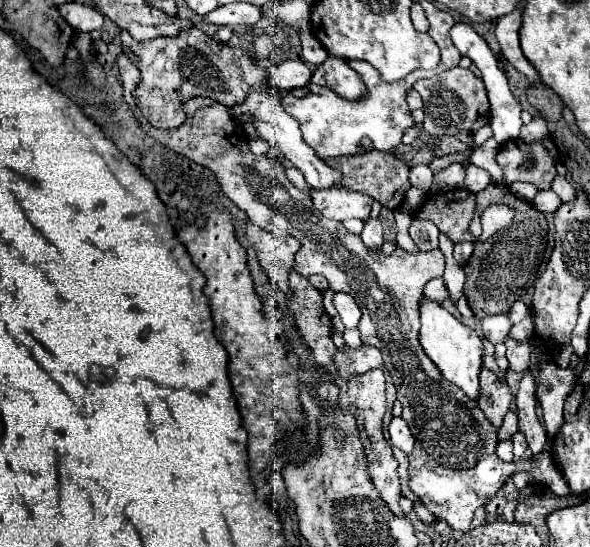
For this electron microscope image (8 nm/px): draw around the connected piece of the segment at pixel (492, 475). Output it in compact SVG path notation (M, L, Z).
M197 97L185 103L185 113L185 123L169 131L151 127L145 117L137 115L137 119L143 131L157 143L211 169L223 193L247 213L251 223L263 227L263 221L269 221L273 227L299 239L301 249L295 255L293 267L297 273L303 277L313 273L325 275L333 291L345 291L357 299L363 313L359 321L361 341L381 349L385 367L397 385L403 419L409 423L417 441L409 453L409 489L439 521L449 523L457 531L469 531L475 509L485 505L501 489L505 479L521 469L533 473L537 481L547 483L555 495L571 495L569 483L565 483L565 477L549 461L545 451L535 455L533 461L501 461L495 455L497 429L483 415L475 399L469 399L437 371L437 365L429 361L419 345L417 303L425 283L443 275L445 257L441 249L407 253L397 247L391 257L383 257L381 251L369 251L361 237L349 233L341 221L317 215L309 195L291 185L281 161L249 151L247 135L243 135L239 123L233 123L227 105Z

